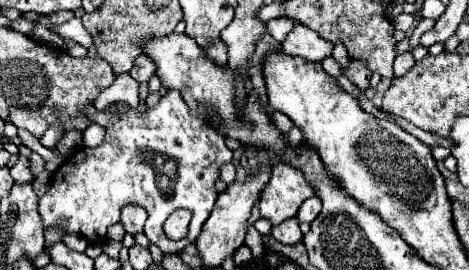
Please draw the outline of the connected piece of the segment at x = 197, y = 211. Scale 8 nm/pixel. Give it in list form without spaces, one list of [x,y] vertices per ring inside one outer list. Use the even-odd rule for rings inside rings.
[[[167,91],[153,109],[109,105],[105,111],[113,111],[119,117],[107,127],[105,141],[99,147],[93,149],[85,147],[75,155],[67,157],[65,163],[53,173],[49,191],[39,199],[39,215],[43,227],[45,229],[57,227],[63,231],[63,235],[79,235],[87,239],[87,243],[91,245],[101,245],[107,241],[107,227],[119,221],[121,207],[127,203],[139,203],[149,213],[145,223],[147,239],[155,243],[163,253],[181,253],[187,245],[191,245],[199,237],[201,227],[211,215],[213,203],[219,195],[215,189],[215,183],[219,181],[219,169],[221,165],[233,159],[231,149],[227,149],[225,145],[225,137],[215,127],[211,127],[203,117],[191,115],[189,107],[185,105],[183,97],[177,91]],[[179,207],[189,209],[193,217],[189,223],[187,237],[171,241],[163,231],[163,223]]]

